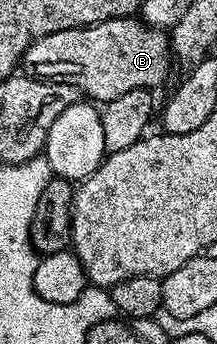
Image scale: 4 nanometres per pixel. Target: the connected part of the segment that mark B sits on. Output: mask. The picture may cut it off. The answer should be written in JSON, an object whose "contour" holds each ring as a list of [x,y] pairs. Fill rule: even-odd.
{"contour":[[[133,16],[44,36],[24,54],[22,70],[29,78],[71,84],[79,93],[81,90],[89,94],[84,96],[103,104],[118,100],[118,96],[126,96],[126,92],[151,91],[152,86],[162,85],[168,78],[172,60],[174,53],[169,35]]]}

